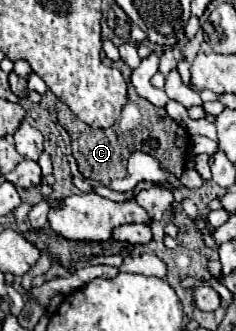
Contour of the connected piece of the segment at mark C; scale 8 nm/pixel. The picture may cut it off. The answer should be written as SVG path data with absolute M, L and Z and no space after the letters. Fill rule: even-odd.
M105 57L102 62L109 67L116 67L119 69L127 82L128 90L128 105L125 105L122 109L119 120L110 129L102 129L102 131L94 131L92 127L88 127L84 121L80 121L68 105L64 105L62 101L56 101L56 119L58 123L68 131L72 144L72 154L76 163L78 163L78 169L84 177L88 179L94 179L94 181L100 181L104 185L108 185L112 179L120 179L120 177L126 177L126 163L124 159L128 159L130 151L132 149L150 149L148 141L156 141L156 151L154 151L154 157L160 161L162 167L170 169L170 172L174 175L182 175L184 171L184 153L188 157L188 133L176 123L172 121L164 109L160 107L154 107L148 99L140 97L136 93L136 89L132 87L130 83L130 76L132 75L132 69L125 64L122 60L113 62ZM180 137L180 141L178 141ZM178 149L184 149L184 153L178 153ZM176 163L176 167L174 167Z

